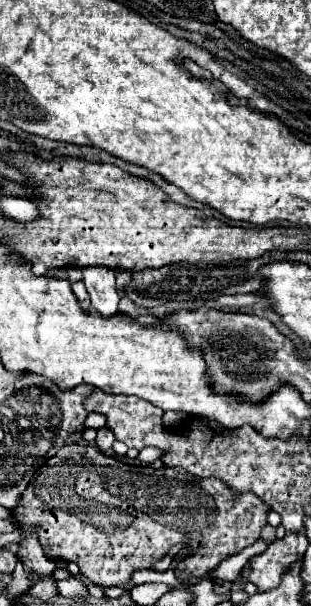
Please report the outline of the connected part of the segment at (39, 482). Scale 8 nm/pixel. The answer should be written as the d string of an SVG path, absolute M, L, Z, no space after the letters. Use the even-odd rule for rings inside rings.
M81 443L81 445L65 445L57 451L55 457L51 457L45 465L41 465L41 469L33 475L33 481L27 485L27 507L21 507L19 509L19 515L17 519L21 521L21 525L25 527L35 527L39 531L39 541L41 541L41 547L45 551L47 557L55 559L55 561L73 561L79 565L81 569L81 575L85 579L89 579L91 583L95 585L101 585L101 587L111 587L111 585L127 585L131 581L131 573L135 569L147 569L147 567L153 567L157 561L161 561L167 551L177 545L177 543L183 543L183 541L191 541L191 547L193 549L199 549L197 551L197 559L199 559L199 577L205 577L209 571L213 571L225 557L229 555L235 555L239 553L241 549L249 547L251 543L255 543L259 539L259 533L261 529L267 525L267 513L269 513L269 505L265 505L263 501L259 501L257 495L253 493L237 493L235 489L229 489L221 479L215 479L215 477L197 477L197 475L191 475L189 471L185 469L169 469L169 467L161 467L161 469L153 469L149 465L133 465L133 463L127 463L127 461L121 461L119 457L107 457L103 453L99 453L99 449L93 447L93 443Z

